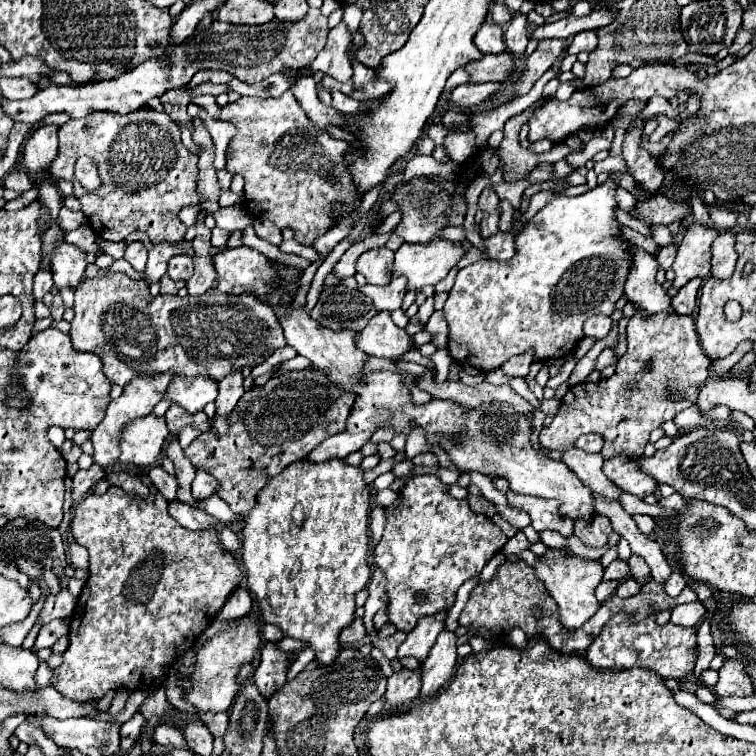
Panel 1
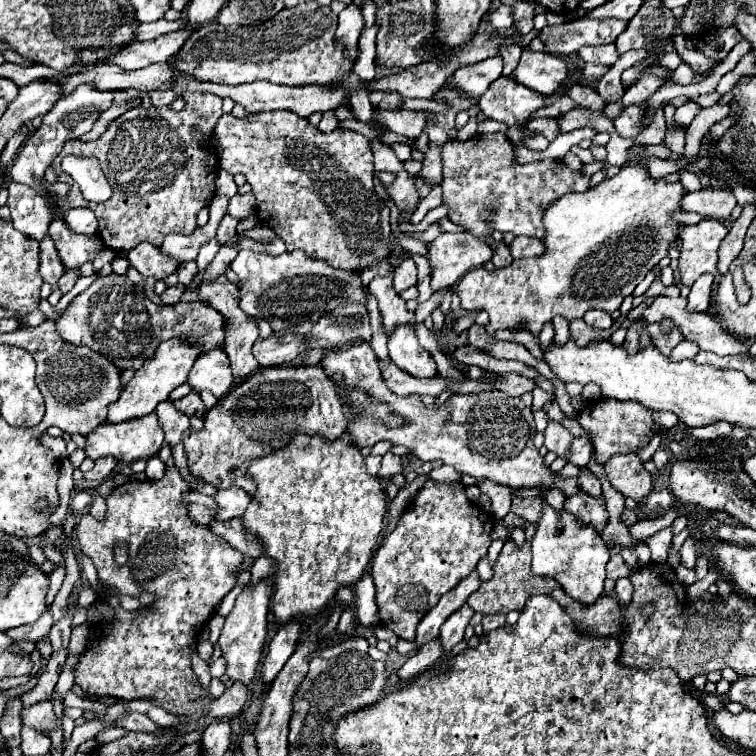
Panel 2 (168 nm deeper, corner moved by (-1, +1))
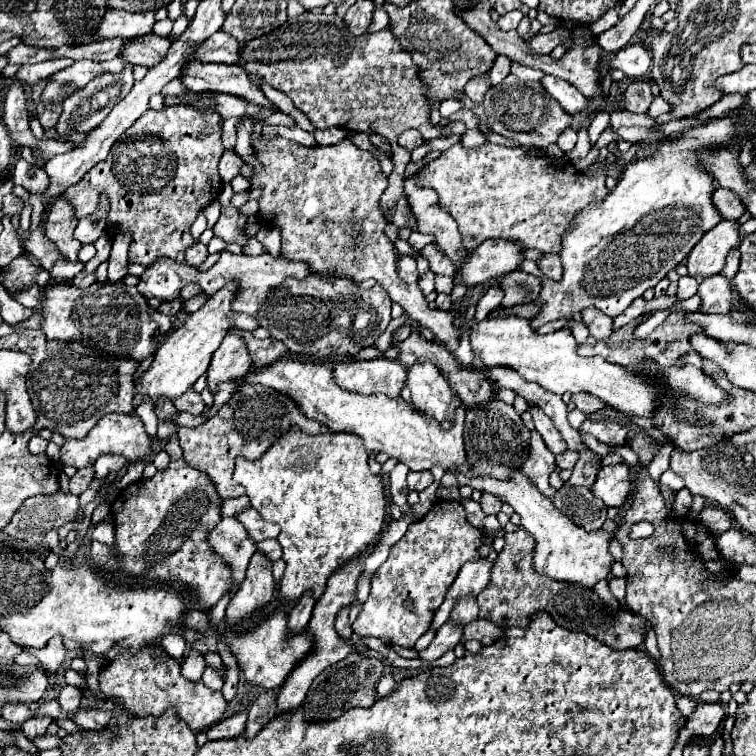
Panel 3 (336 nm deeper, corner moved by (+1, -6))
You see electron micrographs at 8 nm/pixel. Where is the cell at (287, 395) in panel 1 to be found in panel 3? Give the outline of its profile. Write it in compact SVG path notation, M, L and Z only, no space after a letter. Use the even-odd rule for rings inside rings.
M242 384L240 392L232 396L228 404L224 404L216 416L206 420L206 424L198 428L178 428L180 430L180 446L184 450L184 460L206 472L222 498L238 498L244 496L244 488L236 486L232 480L234 474L234 458L260 458L280 434L284 434L292 424L296 424L300 430L308 434L322 434L328 432L328 428L320 422L308 420L300 414L298 406L292 404L288 396L282 396L282 392L274 392L272 388L260 386L260 384Z

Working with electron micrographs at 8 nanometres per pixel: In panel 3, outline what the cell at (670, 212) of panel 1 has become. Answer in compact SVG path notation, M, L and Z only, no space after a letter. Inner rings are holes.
M718 188L714 192L714 206L726 220L738 220L746 212L746 206L742 204L742 200L732 190L726 190L726 188Z

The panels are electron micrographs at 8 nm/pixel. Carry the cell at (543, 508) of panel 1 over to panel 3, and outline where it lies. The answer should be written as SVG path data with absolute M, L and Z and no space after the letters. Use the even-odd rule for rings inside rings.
M536 430L532 432L532 438L530 438L530 454L520 470L538 486L538 490L544 496L552 498L556 494L556 490L548 484L550 474L556 470L554 454L548 450L548 446L544 444L542 436Z

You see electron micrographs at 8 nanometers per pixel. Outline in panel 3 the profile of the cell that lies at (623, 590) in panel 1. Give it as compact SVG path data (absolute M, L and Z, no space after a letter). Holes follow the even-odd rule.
M612 578L610 580L610 590L612 590L614 598L622 602L624 596L626 596L626 580L624 578Z

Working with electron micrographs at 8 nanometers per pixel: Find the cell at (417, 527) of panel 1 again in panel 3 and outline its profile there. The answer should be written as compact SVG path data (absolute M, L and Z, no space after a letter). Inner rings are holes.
M446 500L436 502L434 508L424 518L420 518L418 522L412 522L408 526L408 532L402 536L402 540L392 546L388 560L374 572L370 596L364 602L360 616L352 624L354 632L358 636L374 636L390 646L396 644L402 648L414 648L416 640L424 632L428 632L432 618L434 618L434 612L442 604L446 590L456 580L462 564L480 558L480 554L478 554L480 544L482 544L482 530L474 528L466 520L466 512L464 512L464 506L460 502L446 502Z

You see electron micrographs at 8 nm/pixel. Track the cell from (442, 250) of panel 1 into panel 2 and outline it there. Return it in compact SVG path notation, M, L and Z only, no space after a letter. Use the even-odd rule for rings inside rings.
M442 233L428 243L430 285L434 291L454 285L466 271L492 259L492 247L472 233Z

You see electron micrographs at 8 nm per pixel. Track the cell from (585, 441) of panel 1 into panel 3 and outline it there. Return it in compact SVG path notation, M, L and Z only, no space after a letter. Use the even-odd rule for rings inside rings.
M564 452L564 454L556 456L556 464L558 464L558 468L560 468L560 470L574 468L576 460L578 460L578 454L576 454L576 452Z

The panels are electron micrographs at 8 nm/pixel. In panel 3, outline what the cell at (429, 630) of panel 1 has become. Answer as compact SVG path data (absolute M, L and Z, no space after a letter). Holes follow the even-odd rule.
M478 558L478 560L466 562L460 568L458 578L454 580L454 584L450 586L450 590L446 592L446 598L444 598L442 606L434 614L434 622L432 622L432 628L434 630L438 630L450 618L450 612L452 612L454 604L458 604L458 600L462 600L468 594L474 594L476 596L476 594L480 594L488 586L492 566L494 566L492 560Z

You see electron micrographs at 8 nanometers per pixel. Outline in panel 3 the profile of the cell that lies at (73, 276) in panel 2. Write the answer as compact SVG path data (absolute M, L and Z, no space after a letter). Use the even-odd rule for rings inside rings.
M82 270L76 278L74 278L74 286L76 288L88 288L90 284L94 284L98 278L96 278L96 272L86 272L86 270Z

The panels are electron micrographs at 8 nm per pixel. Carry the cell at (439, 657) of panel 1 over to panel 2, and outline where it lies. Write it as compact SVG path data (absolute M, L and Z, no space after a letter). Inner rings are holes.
M462 605L458 611L454 611L440 629L440 645L446 655L450 655L452 647L464 639L464 629L470 623L470 617L474 611L468 605Z

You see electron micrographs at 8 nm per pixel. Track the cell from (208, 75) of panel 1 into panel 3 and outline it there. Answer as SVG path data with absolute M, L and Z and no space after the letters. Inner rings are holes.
M186 104L164 106L162 110L148 110L120 136L108 158L90 168L90 172L86 172L86 176L78 184L74 184L74 188L68 188L62 196L70 196L70 202L76 210L76 218L94 212L98 200L106 196L110 202L110 226L118 228L120 234L126 230L132 232L130 264L152 266L158 258L172 258L184 264L184 250L194 244L194 238L190 234L192 222L196 220L198 212L204 210L212 200L216 200L222 190L222 180L218 176L218 160L224 154L224 148L220 142L222 128L218 120L220 116L216 112L194 112L194 108Z

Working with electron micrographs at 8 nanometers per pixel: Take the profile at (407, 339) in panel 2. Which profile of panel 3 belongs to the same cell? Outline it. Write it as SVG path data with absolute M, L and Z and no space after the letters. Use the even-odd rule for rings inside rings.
M434 364L410 366L406 384L412 390L412 404L418 410L434 416L438 422L450 420L454 424L454 412L464 402L452 392L448 380L442 378Z

